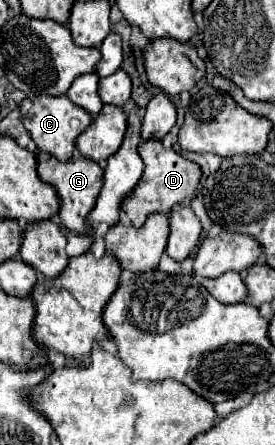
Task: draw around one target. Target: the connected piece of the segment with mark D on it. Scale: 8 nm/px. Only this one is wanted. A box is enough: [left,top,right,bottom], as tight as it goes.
[121,140,201,226]

